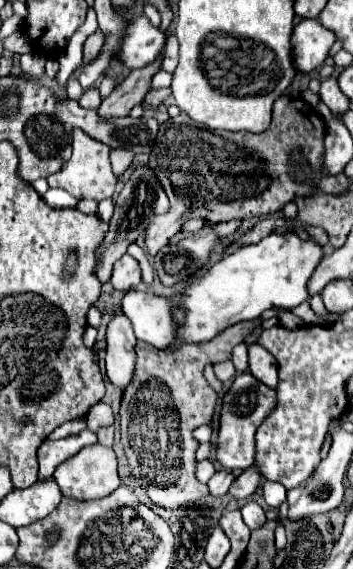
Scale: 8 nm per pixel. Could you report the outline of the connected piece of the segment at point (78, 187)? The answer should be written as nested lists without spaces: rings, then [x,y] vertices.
[[[72,131],[72,147],[74,151],[70,161],[64,165],[64,169],[46,179],[48,185],[66,189],[76,199],[94,199],[98,203],[110,199],[114,195],[114,187],[118,181],[110,169],[110,159],[108,159],[110,147],[106,147],[100,141],[94,141],[90,135],[84,135],[84,131]]]

